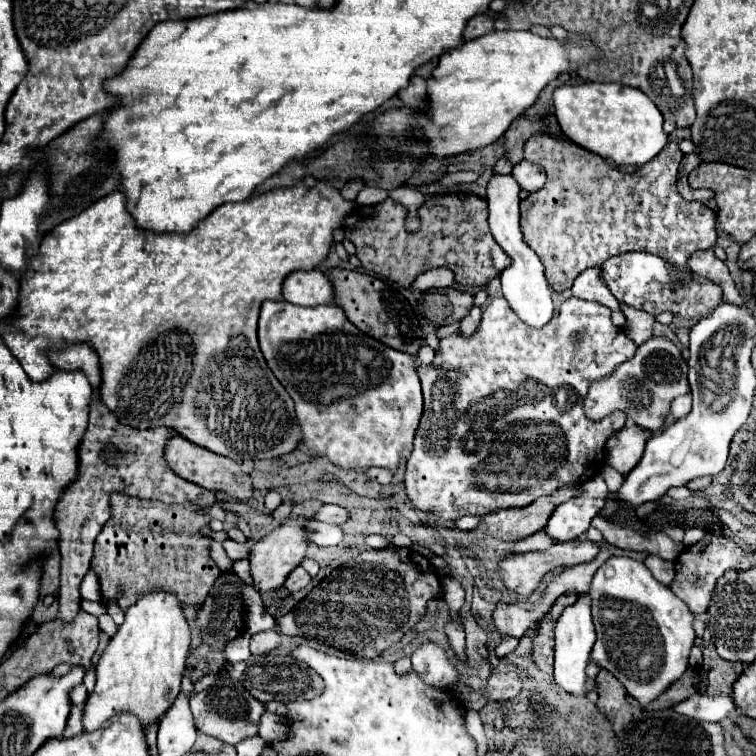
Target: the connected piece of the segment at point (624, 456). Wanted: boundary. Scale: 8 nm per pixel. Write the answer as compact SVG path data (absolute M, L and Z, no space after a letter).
M625 426L615 436L607 440L605 446L605 458L611 468L627 476L633 466L641 460L645 448L645 434L639 426Z

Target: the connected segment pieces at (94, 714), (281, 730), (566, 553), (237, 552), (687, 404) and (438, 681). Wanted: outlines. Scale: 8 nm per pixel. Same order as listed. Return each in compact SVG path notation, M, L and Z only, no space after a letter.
M155 590L151 594L143 594L135 606L131 606L125 612L125 624L119 626L119 632L111 638L109 646L101 654L97 670L97 684L93 692L89 692L89 698L83 708L83 730L91 732L97 730L105 720L109 720L115 714L131 712L139 718L141 726L151 726L161 720L165 710L169 710L179 696L181 680L185 674L185 660L189 656L189 642L191 642L191 630L187 626L187 620L183 616L183 606L179 604L175 594Z
M265 712L261 722L259 722L259 736L265 742L281 742L283 738L287 738L289 730L287 730L287 720L285 716L277 716L271 712Z
M581 540L561 542L561 544L553 544L547 550L507 556L503 562L499 562L497 574L499 574L501 582L509 590L513 590L513 592L517 592L521 596L529 596L529 594L533 594L539 588L539 584L541 584L541 580L543 580L543 576L547 572L551 572L555 568L571 568L571 566L577 566L581 562L589 562L589 560L593 560L597 556L597 552L599 552L599 544L595 544L595 542L581 542Z
M225 540L223 542L227 554L231 560L249 560L251 556L251 548L245 546L245 544L239 544L239 542L233 542L233 540Z
M685 394L685 396L679 396L677 400L673 400L669 420L679 420L679 418L687 416L687 412L691 412L691 394Z
M427 642L421 648L417 648L411 662L413 662L413 672L419 674L419 678L423 678L423 682L429 682L431 686L449 690L457 682L459 674L455 666L449 662L447 654L437 644Z

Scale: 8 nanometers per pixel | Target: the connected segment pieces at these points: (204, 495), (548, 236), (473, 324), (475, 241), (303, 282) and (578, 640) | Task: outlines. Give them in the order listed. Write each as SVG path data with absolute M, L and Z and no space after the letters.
M93 396L93 404L91 404L91 424L83 436L83 442L79 446L79 478L63 492L61 500L57 502L57 510L55 510L55 520L57 520L57 528L61 532L61 540L59 540L59 552L61 552L61 592L59 592L59 620L63 622L73 622L75 614L79 612L79 604L81 604L81 594L79 594L79 586L83 576L89 570L91 564L91 556L93 556L93 542L95 536L99 534L99 530L103 528L103 524L109 520L109 496L111 492L119 490L127 496L135 496L135 498L143 498L143 500L161 500L167 504L183 504L183 502L193 502L193 504L201 504L201 506L211 506L215 504L215 494L211 490L205 490L201 486L195 486L183 478L179 478L177 474L171 474L171 468L167 466L167 462L163 460L163 450L167 444L167 436L171 434L169 428L159 428L159 430L131 430L127 426L121 426L115 416L103 406L103 402L99 400L99 396Z
M539 134L535 138L531 138L527 144L525 144L525 158L539 164L541 168L545 168L547 172L547 182L545 186L539 190L539 192L533 192L529 194L527 200L523 200L523 222L521 222L521 230L523 230L523 236L525 236L525 242L527 246L531 246L535 250L535 254L541 258L543 266L545 266L545 276L547 276L547 282L549 286L555 290L555 292L563 292L567 288L571 288L573 280L585 270L585 268L591 268L591 266L601 266L605 260L609 260L611 256L619 256L619 254L625 254L625 252L651 252L651 254L657 254L661 256L663 260L675 264L679 270L687 270L687 260L689 256L695 252L695 250L707 250L715 244L717 240L717 232L715 232L715 212L707 206L703 206L701 202L687 202L679 196L677 188L675 188L675 182L677 182L677 170L679 170L679 164L681 164L681 158L683 158L683 152L679 150L677 142L669 142L659 154L657 158L653 158L651 162L643 164L641 168L637 168L635 172L623 172L615 166L609 166L607 162L603 162L601 156L593 154L593 152L587 152L585 148L577 146L577 144L571 144L567 140L559 140L559 138L551 138L551 136L545 136L545 134Z
M473 308L473 310L469 312L469 316L465 316L465 318L461 320L459 332L461 332L463 336L471 336L471 334L475 332L475 328L479 326L479 320L481 320L481 308Z
M447 192L429 198L417 212L421 218L421 230L417 234L409 234L405 230L407 208L391 198L375 206L353 208L343 222L343 230L345 238L355 244L357 258L365 270L409 288L425 270L449 268L455 274L455 284L471 288L487 286L511 264L505 250L491 238L487 202L481 196L471 192Z
M319 270L291 272L283 282L283 300L297 306L331 304L333 302L331 282Z
M581 594L575 604L567 606L555 624L555 682L573 696L585 696L585 668L595 644L595 628L591 620L591 598Z

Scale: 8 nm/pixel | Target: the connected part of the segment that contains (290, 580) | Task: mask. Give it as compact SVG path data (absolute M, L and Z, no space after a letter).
M297 566L297 568L287 576L287 580L285 580L285 588L287 588L289 592L297 592L297 590L305 588L305 586L309 584L309 580L311 580L311 576L305 572L305 568Z

